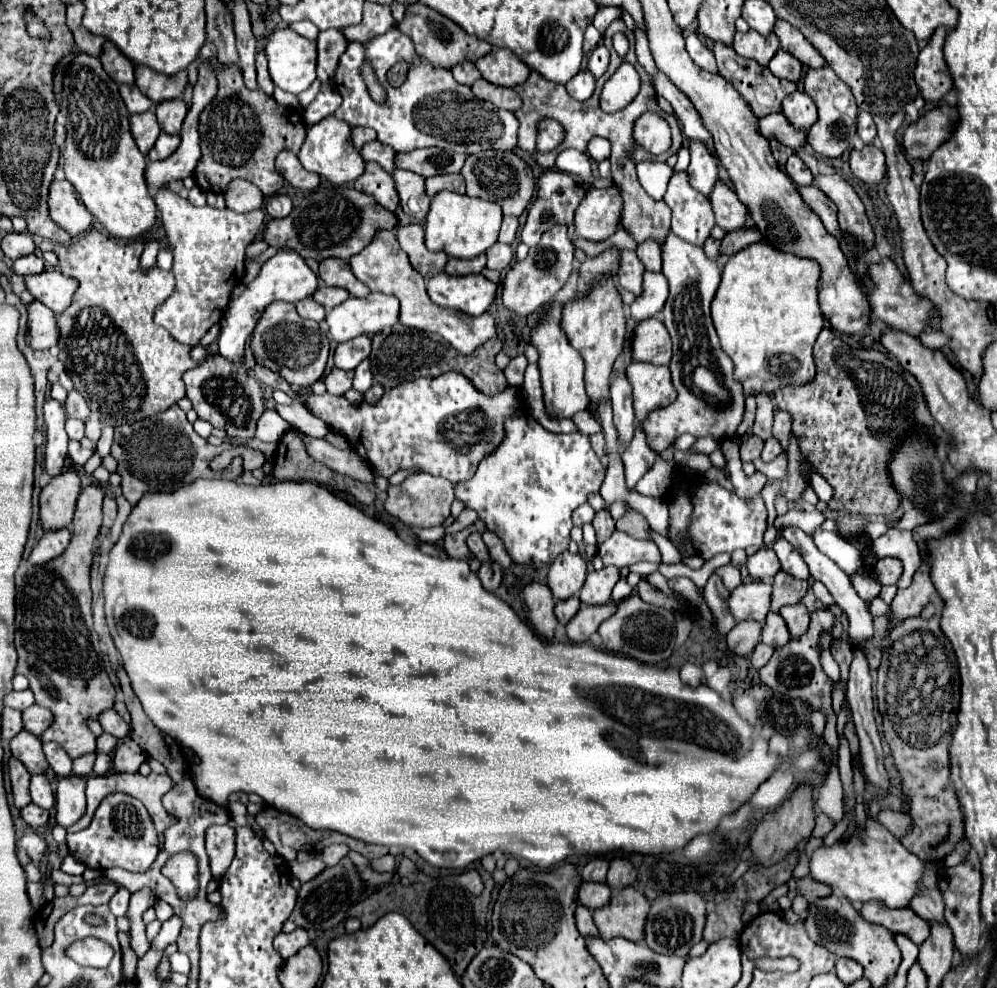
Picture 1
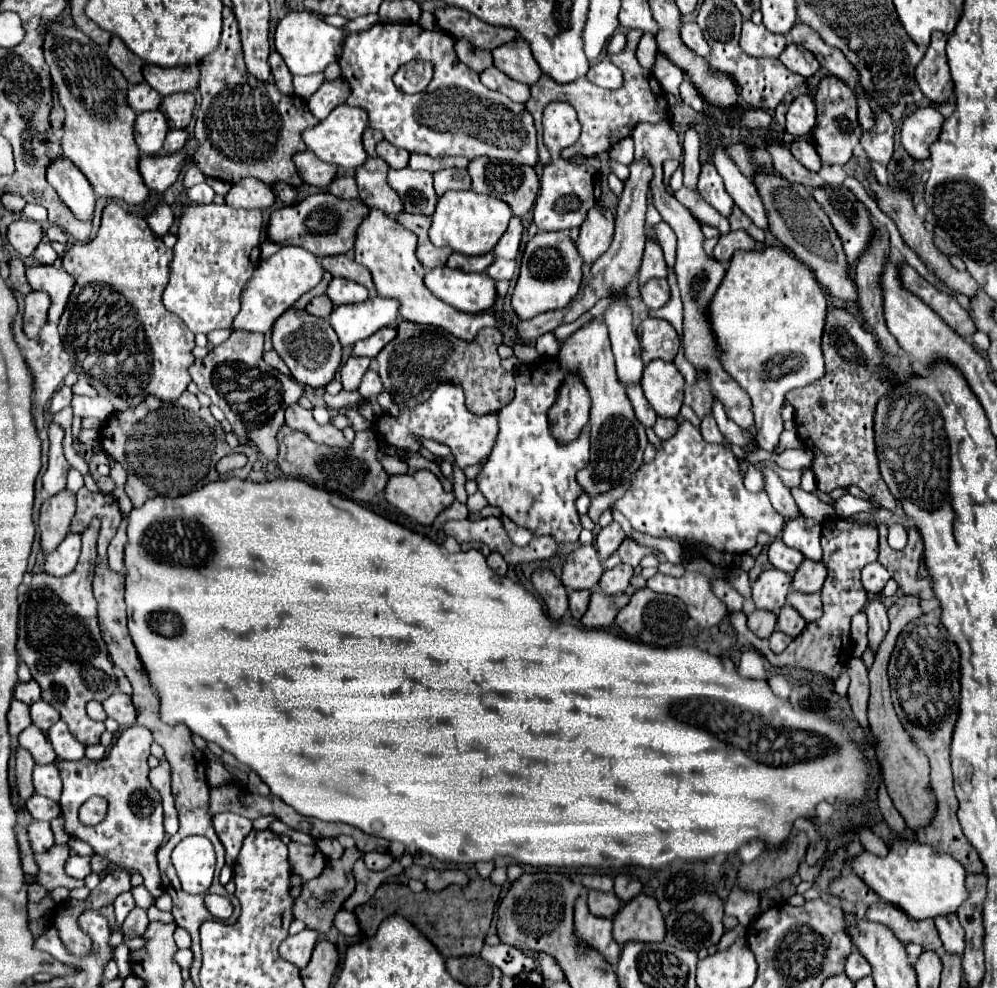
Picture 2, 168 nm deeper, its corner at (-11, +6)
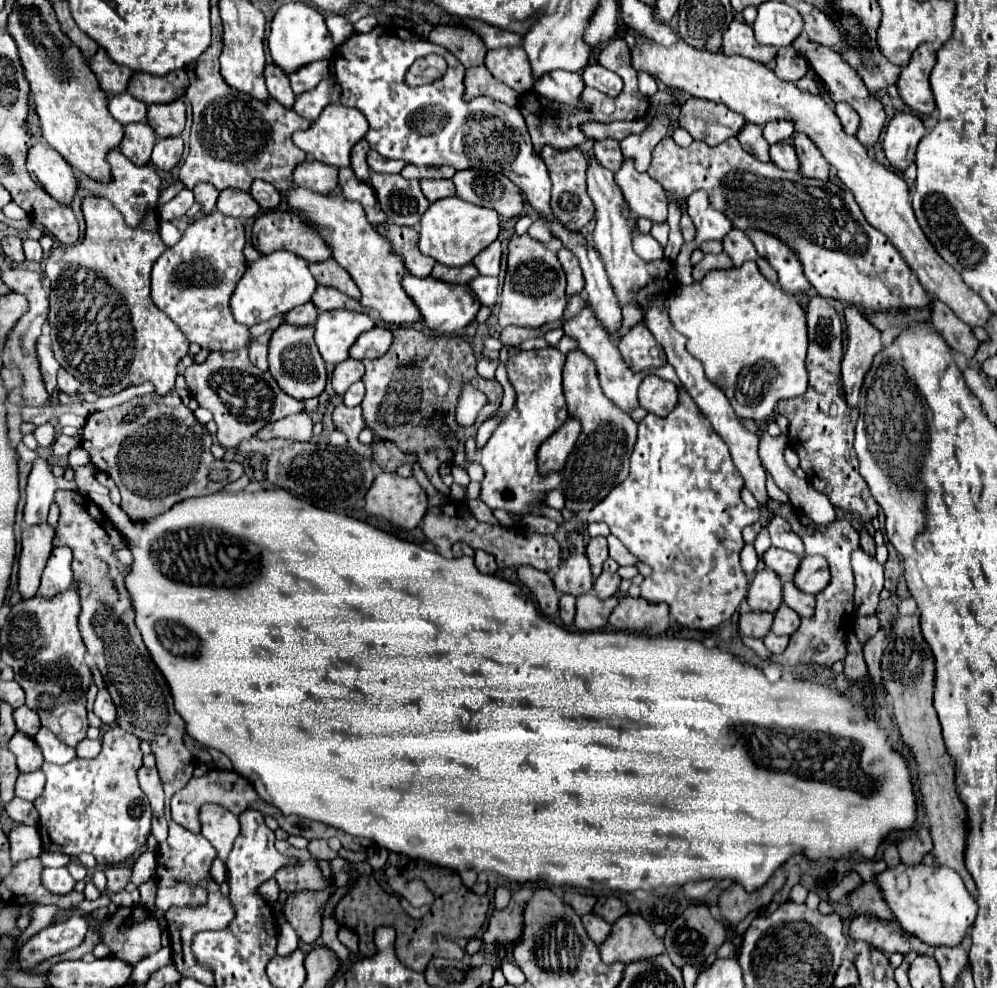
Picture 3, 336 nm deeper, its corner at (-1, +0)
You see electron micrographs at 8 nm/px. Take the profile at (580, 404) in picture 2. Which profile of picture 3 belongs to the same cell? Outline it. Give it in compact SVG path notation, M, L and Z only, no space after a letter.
M568 417L566 423L554 435L550 435L550 439L546 439L542 443L542 447L538 449L538 467L540 467L540 471L544 471L544 473L560 471L566 463L566 457L574 449L574 443L576 443L578 435L580 435L578 421Z

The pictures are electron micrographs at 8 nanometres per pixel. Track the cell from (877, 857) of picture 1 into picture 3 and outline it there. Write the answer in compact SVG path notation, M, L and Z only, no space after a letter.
M898 863L884 869L874 879L876 885L882 887L882 897L902 929L932 947L960 945L966 929L976 919L978 905L966 891L960 875L950 871L950 867L926 867L924 863L918 863L918 867L908 867L906 863Z

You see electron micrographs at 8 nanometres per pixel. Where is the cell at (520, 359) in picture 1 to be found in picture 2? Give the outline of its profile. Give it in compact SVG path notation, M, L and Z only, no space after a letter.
M544 333L544 335L538 337L538 341L536 341L536 351L538 351L540 355L550 355L550 357L554 357L554 355L558 355L560 345L562 345L562 343L554 337L554 333Z

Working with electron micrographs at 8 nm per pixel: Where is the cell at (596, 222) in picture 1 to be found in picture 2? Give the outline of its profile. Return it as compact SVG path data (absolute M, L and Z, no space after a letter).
M602 207L592 209L586 221L580 225L580 235L576 239L576 249L584 259L584 265L590 267L602 253L608 251L614 237L614 217Z

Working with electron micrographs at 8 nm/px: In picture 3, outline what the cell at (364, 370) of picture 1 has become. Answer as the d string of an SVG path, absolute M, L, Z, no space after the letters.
M358 381L358 383L354 383L354 385L346 391L346 395L344 395L344 405L346 405L346 407L356 407L356 405L362 403L362 399L364 399L364 383Z

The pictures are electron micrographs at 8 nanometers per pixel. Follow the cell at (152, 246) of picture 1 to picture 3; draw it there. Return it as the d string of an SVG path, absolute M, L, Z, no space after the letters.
M112 151L108 155L108 161L110 161L110 167L112 167L112 175L114 175L114 181L108 183L108 185L102 185L102 183L96 183L84 175L80 175L80 181L82 185L86 185L88 189L92 189L96 195L102 195L106 199L110 199L114 203L114 207L124 215L126 223L130 227L136 227L138 221L142 221L142 215L150 209L156 209L158 207L158 195L160 195L160 175L158 171L152 167L152 165L146 165L146 167L138 167L134 163L130 163L130 159L126 159L120 151Z

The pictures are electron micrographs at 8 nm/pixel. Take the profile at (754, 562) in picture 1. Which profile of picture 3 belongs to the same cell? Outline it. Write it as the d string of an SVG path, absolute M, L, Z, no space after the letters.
M770 547L764 555L762 555L762 561L766 563L768 569L776 571L780 577L792 577L798 569L798 563L800 563L800 557L790 553L790 551L784 551L784 549L776 549L776 547Z

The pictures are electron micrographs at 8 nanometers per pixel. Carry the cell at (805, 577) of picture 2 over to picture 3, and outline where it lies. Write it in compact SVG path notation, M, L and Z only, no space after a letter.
M802 557L800 567L794 575L794 585L800 591L806 591L810 595L816 595L818 591L822 591L830 581L830 571L828 571L828 563L824 557Z

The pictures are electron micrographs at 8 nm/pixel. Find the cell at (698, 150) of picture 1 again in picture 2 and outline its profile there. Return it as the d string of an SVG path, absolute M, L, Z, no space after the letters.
M712 163L702 165L700 181L698 181L698 191L700 191L702 199L704 199L706 203L710 203L720 215L730 217L732 207L734 207L734 201L732 201L732 197L726 193L724 183L722 183L722 177L716 173L716 167L714 167Z

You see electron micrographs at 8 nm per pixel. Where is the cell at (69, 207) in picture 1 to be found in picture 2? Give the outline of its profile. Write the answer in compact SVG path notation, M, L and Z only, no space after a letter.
M66 157L54 159L46 169L46 177L60 199L72 209L72 213L76 213L76 217L80 217L82 221L92 219L96 201L92 185L86 175L76 165L72 165L72 161L68 161Z

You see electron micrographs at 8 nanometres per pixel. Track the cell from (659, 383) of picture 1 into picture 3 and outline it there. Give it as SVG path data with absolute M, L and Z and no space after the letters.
M646 375L638 387L638 403L648 413L666 417L678 403L678 389L672 381L664 381L656 375Z

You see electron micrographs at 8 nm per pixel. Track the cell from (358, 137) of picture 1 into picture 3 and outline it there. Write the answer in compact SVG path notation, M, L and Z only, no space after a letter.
M366 139L358 141L358 143L354 145L354 149L352 149L352 169L354 169L356 177L358 177L360 181L364 181L364 183L368 181L368 175L370 175L370 167L368 167L368 163L366 163L366 153L368 153L368 149L370 149L370 145L368 145Z

